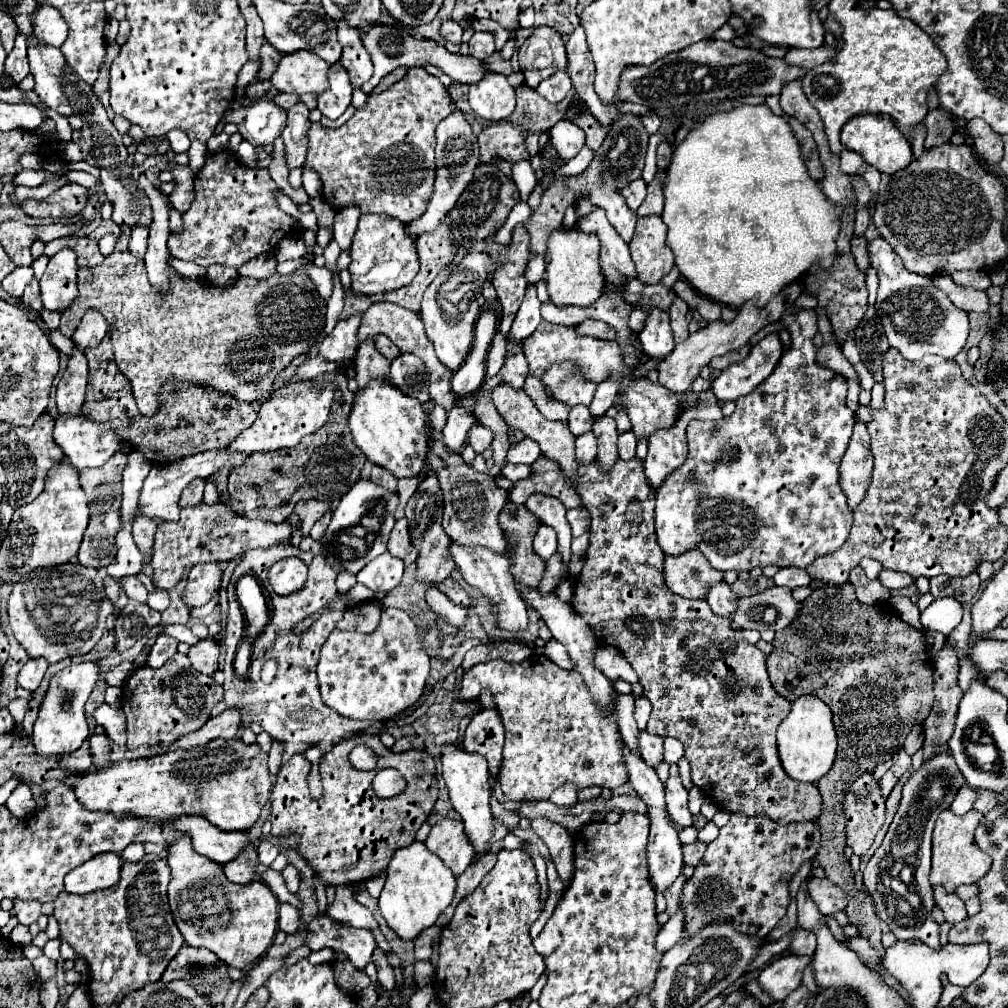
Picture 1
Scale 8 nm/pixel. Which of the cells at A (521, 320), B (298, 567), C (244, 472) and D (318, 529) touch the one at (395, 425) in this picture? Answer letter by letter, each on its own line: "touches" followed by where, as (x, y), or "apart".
A: apart
B: apart
C: touches (351, 432)
D: apart

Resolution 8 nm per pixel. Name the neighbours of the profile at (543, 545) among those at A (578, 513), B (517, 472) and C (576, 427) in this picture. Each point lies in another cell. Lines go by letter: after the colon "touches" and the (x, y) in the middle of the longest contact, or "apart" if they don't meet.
A: apart
B: apart
C: apart

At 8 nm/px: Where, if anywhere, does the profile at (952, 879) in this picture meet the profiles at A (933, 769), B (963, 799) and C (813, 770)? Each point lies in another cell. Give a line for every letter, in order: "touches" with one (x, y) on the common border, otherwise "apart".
A: touches (931, 848)
B: touches (959, 814)
C: apart

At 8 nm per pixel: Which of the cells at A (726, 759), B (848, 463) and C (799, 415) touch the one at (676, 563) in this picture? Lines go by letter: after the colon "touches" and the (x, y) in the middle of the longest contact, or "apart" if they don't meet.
A: touches (670, 589)
B: apart
C: touches (701, 553)

